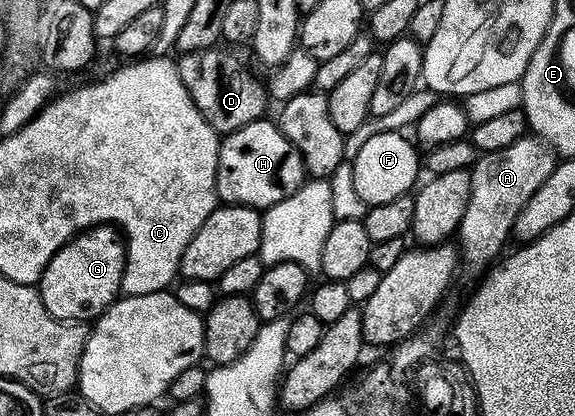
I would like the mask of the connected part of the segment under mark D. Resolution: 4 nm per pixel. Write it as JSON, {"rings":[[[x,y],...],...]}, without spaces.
{"rings":[[[219,50],[180,54],[177,66],[181,81],[185,89],[189,89],[189,97],[193,105],[197,105],[201,117],[205,117],[205,121],[209,121],[211,128],[219,132],[220,136],[225,136],[264,118],[268,114],[269,94],[268,88],[262,82],[259,84],[258,79],[243,68],[237,56]]]}

